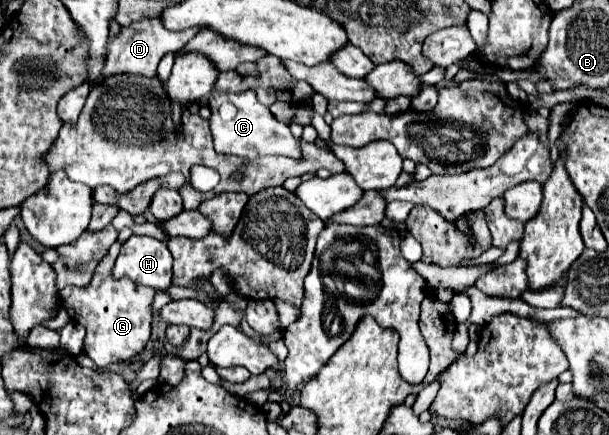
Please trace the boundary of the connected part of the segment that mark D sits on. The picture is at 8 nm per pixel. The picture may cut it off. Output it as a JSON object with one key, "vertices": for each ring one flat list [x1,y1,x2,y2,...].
{"vertices":[[157,17,153,19,143,19,137,21,137,25,129,25,121,29,121,37,117,37,117,41,113,41,109,45,109,55,105,61,105,67,99,75,99,81,113,77,113,75,141,75,141,77,155,77,157,65,163,59,163,55,167,53,175,53,177,49,181,49,181,45,185,45,199,29,185,29,185,31,177,31,177,33,169,33,161,21,157,21]]}

